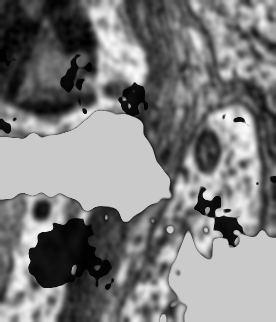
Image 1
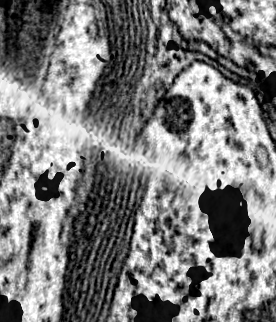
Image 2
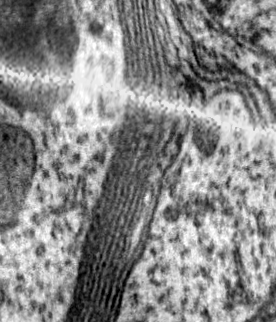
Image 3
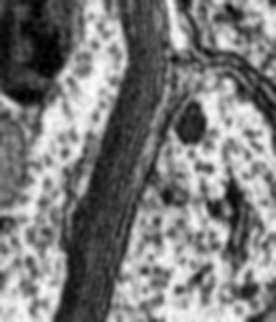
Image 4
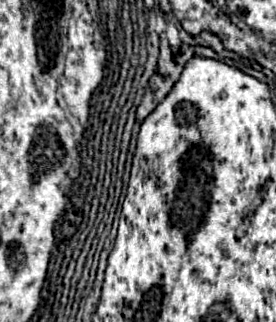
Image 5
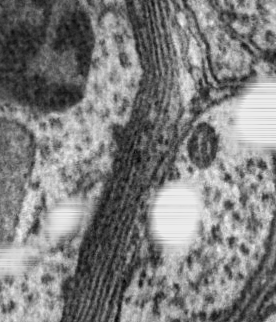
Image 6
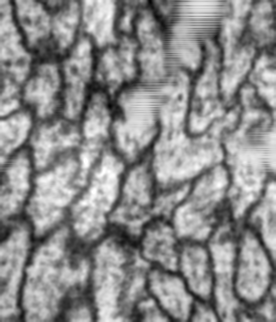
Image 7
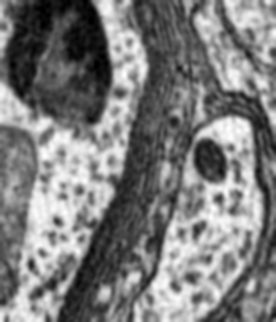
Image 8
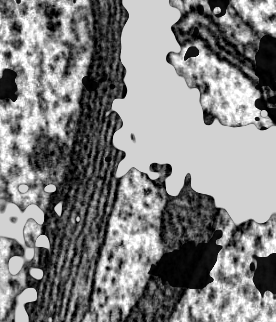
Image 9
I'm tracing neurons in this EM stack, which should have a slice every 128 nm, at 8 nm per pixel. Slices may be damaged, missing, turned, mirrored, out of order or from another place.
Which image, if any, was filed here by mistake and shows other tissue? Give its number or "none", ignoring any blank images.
7

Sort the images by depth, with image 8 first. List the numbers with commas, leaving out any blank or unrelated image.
8, 1, 6, 3, 4, 2, 5, 9

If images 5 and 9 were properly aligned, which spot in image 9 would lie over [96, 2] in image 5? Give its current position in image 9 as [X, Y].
[98, 5]

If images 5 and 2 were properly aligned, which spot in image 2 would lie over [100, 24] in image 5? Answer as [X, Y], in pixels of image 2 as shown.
[97, 22]

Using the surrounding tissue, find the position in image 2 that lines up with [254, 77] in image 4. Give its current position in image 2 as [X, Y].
[241, 74]

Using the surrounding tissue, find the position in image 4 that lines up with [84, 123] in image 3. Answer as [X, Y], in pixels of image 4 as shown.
[86, 120]

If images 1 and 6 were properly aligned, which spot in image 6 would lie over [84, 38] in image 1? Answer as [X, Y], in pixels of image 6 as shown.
[89, 38]

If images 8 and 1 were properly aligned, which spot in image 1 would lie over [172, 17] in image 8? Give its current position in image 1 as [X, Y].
[171, 13]

